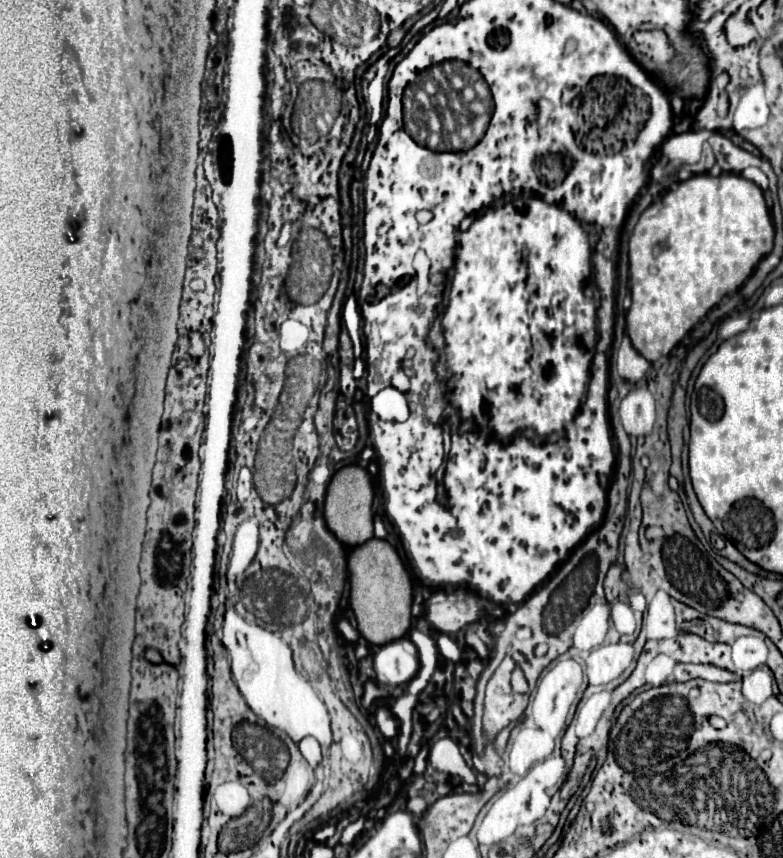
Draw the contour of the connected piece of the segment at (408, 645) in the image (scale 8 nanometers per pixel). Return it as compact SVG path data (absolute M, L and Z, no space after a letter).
M408 638L392 640L374 654L374 672L378 684L400 686L408 684L420 668L418 650Z

